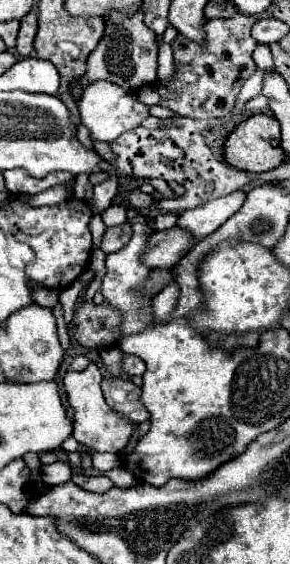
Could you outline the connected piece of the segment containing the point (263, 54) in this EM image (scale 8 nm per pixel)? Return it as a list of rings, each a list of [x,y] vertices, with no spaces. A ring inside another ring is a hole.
[[[262,44],[256,46],[256,50],[254,50],[254,62],[264,72],[272,72],[274,70],[274,62],[272,62],[272,54],[270,54],[268,46],[262,46]]]

